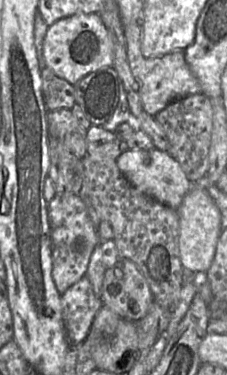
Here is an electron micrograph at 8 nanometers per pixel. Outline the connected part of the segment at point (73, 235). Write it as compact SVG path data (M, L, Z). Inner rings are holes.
M73 193L57 194L48 202L52 241L52 278L60 294L85 276L89 260L101 240L83 199Z

